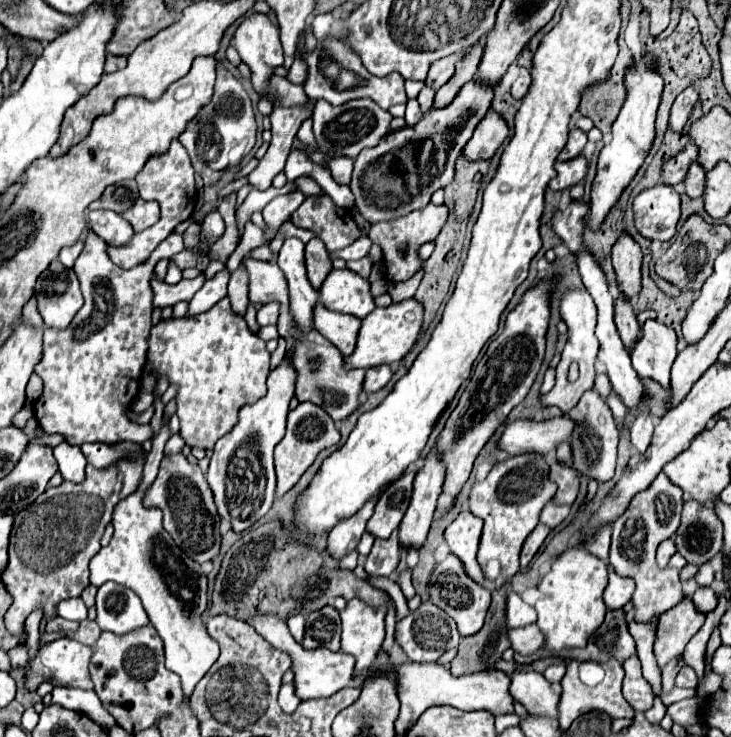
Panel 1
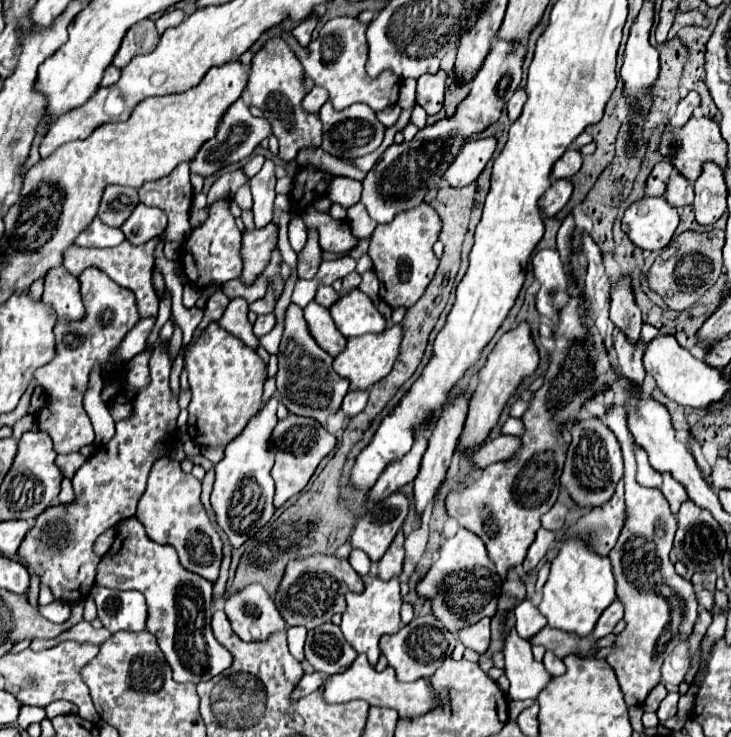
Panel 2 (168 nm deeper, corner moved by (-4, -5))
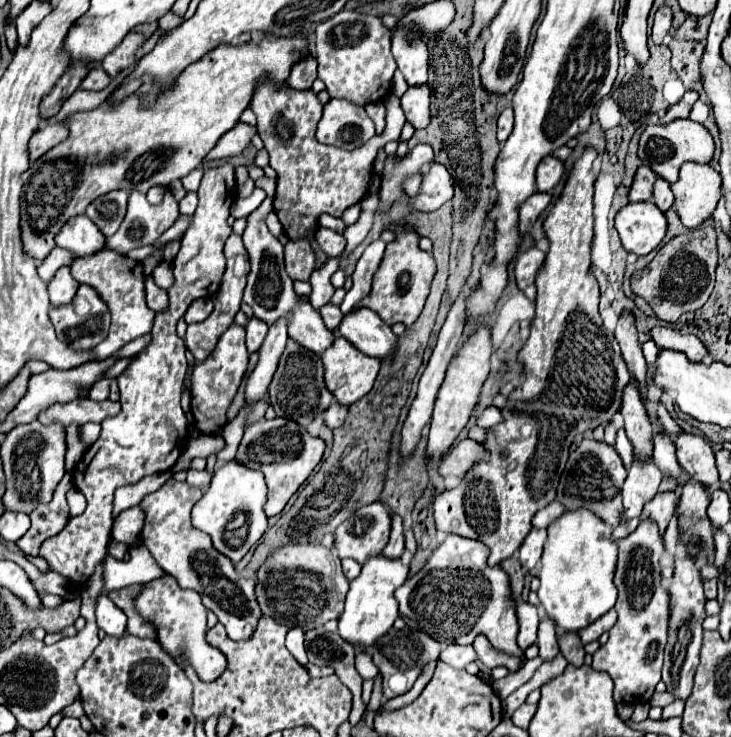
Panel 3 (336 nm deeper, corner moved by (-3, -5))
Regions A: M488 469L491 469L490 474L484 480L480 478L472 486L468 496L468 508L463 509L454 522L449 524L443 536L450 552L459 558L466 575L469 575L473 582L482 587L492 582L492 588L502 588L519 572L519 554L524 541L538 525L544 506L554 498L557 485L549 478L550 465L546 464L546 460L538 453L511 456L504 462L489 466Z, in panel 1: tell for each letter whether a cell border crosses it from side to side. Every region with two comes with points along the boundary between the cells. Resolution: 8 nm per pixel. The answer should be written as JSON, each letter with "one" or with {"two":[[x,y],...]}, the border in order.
{"A":{"two":[[468,508],[471,513],[482,520],[476,558],[486,583]]}}

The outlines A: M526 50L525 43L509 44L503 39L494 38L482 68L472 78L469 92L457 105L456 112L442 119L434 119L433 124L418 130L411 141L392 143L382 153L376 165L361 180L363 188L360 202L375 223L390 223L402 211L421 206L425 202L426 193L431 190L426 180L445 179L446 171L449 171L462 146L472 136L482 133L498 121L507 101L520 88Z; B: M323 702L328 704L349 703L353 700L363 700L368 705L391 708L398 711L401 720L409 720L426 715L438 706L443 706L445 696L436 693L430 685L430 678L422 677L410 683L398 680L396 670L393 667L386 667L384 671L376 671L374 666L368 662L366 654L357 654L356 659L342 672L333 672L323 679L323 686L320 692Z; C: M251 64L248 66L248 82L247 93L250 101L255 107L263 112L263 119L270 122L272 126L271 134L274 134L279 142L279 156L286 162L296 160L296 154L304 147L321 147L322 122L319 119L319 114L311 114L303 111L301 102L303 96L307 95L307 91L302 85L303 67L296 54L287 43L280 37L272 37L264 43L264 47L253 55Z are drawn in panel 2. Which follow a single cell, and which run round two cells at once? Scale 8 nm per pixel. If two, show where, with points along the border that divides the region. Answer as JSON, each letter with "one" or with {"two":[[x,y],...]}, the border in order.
{"A":"one","B":"one","C":"one"}

